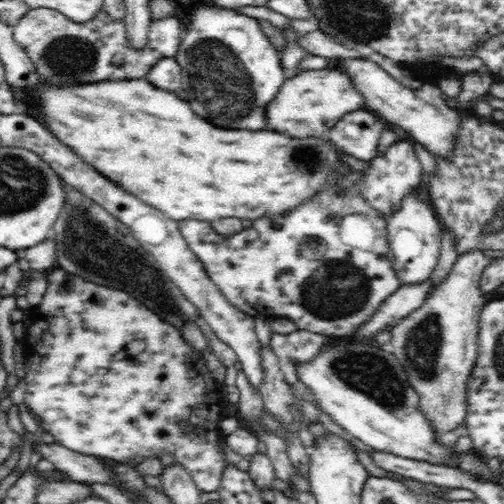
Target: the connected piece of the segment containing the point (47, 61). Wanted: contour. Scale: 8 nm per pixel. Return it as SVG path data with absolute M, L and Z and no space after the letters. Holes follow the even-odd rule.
M32 8L12 27L17 45L26 51L42 80L48 80L50 84L144 79L162 57L148 44L144 48L132 48L127 42L124 19L113 20L104 10L91 21L75 23L51 8ZM68 76L78 78L68 82Z

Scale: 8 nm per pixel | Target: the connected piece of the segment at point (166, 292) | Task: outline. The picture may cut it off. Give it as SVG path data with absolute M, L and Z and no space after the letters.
M66 185L65 191L66 206L52 230L57 268L77 274L88 282L127 292L180 331L186 322L194 322L201 315L176 283L169 280L156 259L133 237L128 226L73 186Z

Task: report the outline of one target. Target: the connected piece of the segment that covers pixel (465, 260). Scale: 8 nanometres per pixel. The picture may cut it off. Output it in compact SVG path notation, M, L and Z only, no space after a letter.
M474 250L474 252L464 252L462 256L458 255L444 282L432 290L422 306L400 320L396 326L390 328L392 340L387 349L393 356L396 356L407 372L411 387L415 388L419 394L419 409L424 413L424 416L427 416L431 427L435 429L437 434L450 432L456 426L466 422L465 416L468 414L468 401L466 401L468 387L466 384L468 384L468 376L470 376L472 368L476 366L476 358L478 358L480 312L490 297L479 289L479 282L483 270L491 260L484 255L484 250Z

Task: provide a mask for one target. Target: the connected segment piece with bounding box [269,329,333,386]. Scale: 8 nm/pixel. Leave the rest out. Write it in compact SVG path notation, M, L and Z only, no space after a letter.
M298 329L296 333L282 335L273 332L270 339L270 346L280 362L280 369L284 373L286 383L296 385L298 375L293 358L297 361L306 362L318 356L318 352L324 345L330 344L333 340L318 333Z

